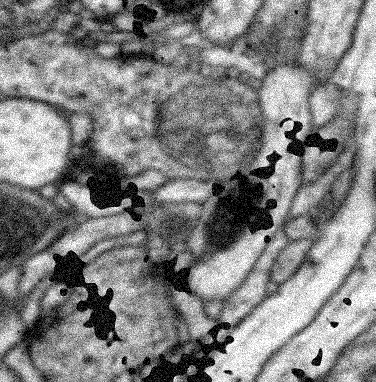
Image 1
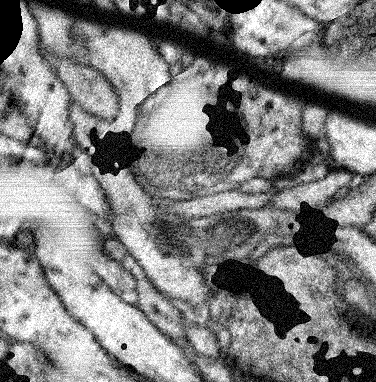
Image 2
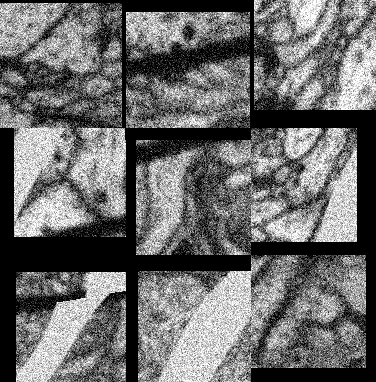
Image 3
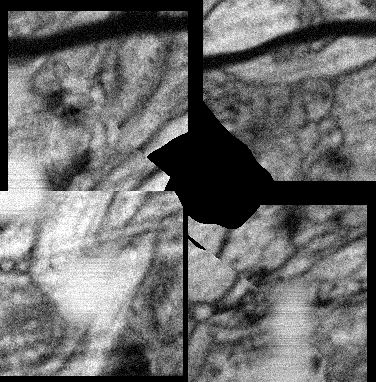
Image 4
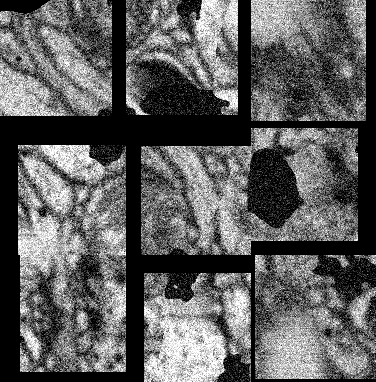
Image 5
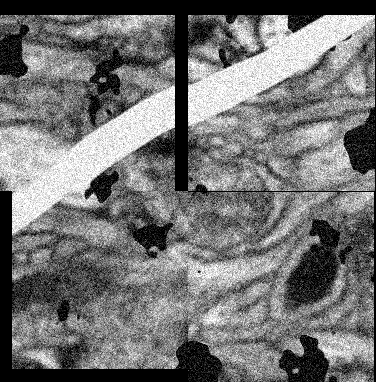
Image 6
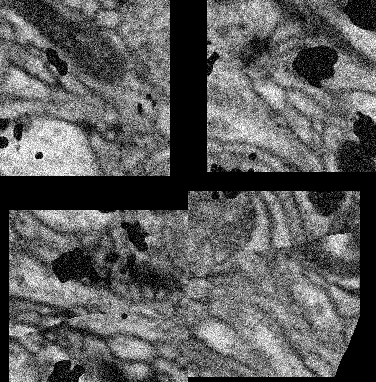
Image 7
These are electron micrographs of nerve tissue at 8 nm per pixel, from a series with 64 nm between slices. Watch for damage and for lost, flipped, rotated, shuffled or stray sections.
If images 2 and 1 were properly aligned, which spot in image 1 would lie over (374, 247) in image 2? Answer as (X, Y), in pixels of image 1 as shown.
(35, 258)

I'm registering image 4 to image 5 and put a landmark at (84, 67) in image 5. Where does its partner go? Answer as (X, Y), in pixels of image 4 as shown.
(127, 282)

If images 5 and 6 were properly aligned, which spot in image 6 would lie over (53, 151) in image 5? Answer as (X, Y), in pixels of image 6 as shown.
(325, 151)

